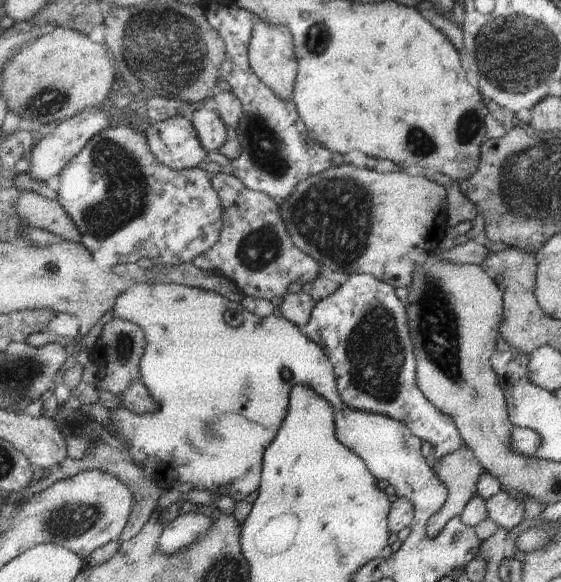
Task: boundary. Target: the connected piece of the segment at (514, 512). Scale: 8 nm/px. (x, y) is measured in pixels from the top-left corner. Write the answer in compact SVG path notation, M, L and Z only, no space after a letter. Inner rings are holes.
M499 491L487 499L488 517L499 527L510 529L516 527L524 519L525 508L522 500L506 491Z

